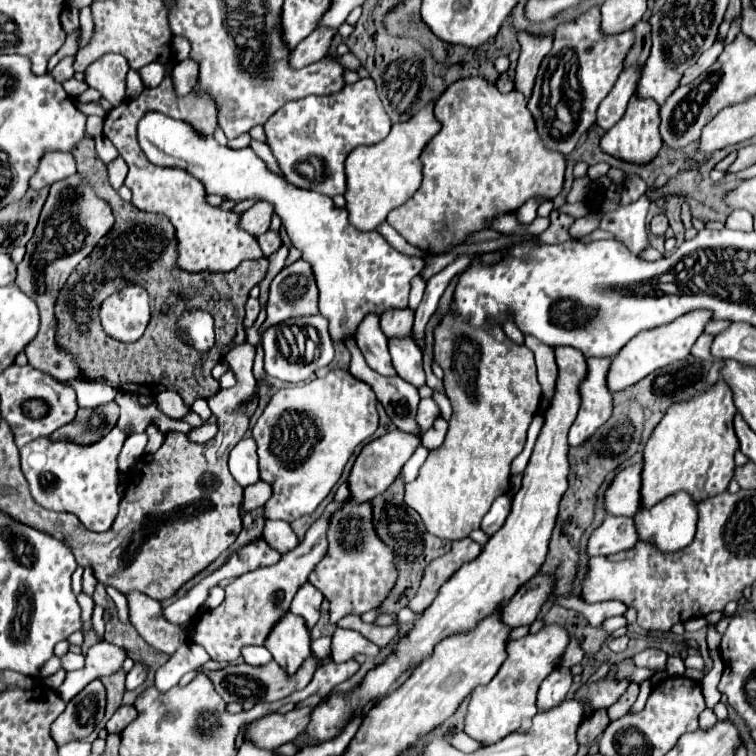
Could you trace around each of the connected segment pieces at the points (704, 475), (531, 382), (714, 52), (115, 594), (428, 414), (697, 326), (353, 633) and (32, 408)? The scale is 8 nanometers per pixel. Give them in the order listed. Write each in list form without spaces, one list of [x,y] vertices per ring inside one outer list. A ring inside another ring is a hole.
[[[719,380],[699,398],[673,404],[663,420],[653,430],[643,450],[641,472],[641,508],[655,506],[665,496],[679,490],[687,492],[697,504],[707,496],[717,496],[727,490],[733,478],[733,454],[739,448],[739,440],[733,432],[733,416],[737,408],[733,404],[731,388]]]
[[[453,308],[435,328],[435,362],[445,372],[443,386],[451,400],[453,414],[445,444],[429,452],[417,480],[405,488],[405,504],[419,512],[425,528],[431,534],[453,542],[477,530],[493,500],[509,490],[509,466],[527,442],[527,428],[539,408],[541,386],[537,382],[535,360],[529,348],[511,342],[497,326],[493,330],[471,328],[465,320],[455,316]]]
[[[715,42],[707,52],[703,52],[703,56],[691,66],[691,68],[687,68],[687,72],[683,74],[683,78],[681,78],[681,82],[679,82],[679,86],[685,86],[685,84],[691,84],[693,82],[693,78],[697,78],[699,74],[703,74],[717,58],[719,58],[719,54],[723,52],[723,42]]]
[[[106,586],[105,589],[107,594],[110,595],[115,603],[117,608],[117,618],[119,621],[124,624],[129,623],[128,603],[125,595],[121,594],[118,590],[115,590],[115,588],[110,586]]]
[[[425,398],[425,400],[419,402],[419,408],[417,408],[417,424],[419,424],[421,432],[425,432],[425,430],[431,428],[433,420],[437,418],[437,414],[439,414],[439,408],[437,408],[437,404],[431,398]]]
[[[705,310],[687,312],[685,316],[679,316],[679,320],[673,320],[669,324],[663,324],[661,328],[651,328],[649,332],[639,332],[637,336],[633,336],[633,340],[629,340],[629,344],[625,344],[625,348],[621,348],[617,356],[613,356],[613,362],[607,374],[609,390],[611,392],[623,390],[627,386],[637,384],[641,378],[645,378],[647,374],[659,368],[665,368],[677,360],[689,358],[693,344],[703,334],[709,320],[711,320],[711,312],[705,312]]]
[[[337,628],[333,634],[331,652],[333,652],[333,662],[347,662],[357,654],[365,654],[365,656],[373,658],[373,656],[377,656],[379,646],[375,646],[371,640],[367,640],[357,630]]]
[[[27,400],[25,402],[25,416],[31,416],[31,418],[41,418],[45,416],[47,408],[43,404],[43,400]]]

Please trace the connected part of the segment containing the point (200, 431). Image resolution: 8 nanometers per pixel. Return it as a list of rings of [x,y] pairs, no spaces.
[[[203,424],[203,426],[191,430],[191,440],[193,442],[207,442],[217,434],[217,430],[219,430],[217,424]]]

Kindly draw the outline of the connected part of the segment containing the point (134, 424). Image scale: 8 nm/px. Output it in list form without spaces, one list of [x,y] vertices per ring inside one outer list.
[[[117,392],[115,402],[121,408],[121,416],[117,420],[117,426],[121,428],[121,432],[125,432],[127,436],[131,434],[139,434],[145,432],[145,428],[149,426],[149,422],[157,424],[163,432],[169,430],[188,433],[192,427],[178,420],[171,420],[165,414],[161,414],[155,406],[155,402],[151,406],[141,406],[137,400],[137,394],[129,394],[129,392]]]

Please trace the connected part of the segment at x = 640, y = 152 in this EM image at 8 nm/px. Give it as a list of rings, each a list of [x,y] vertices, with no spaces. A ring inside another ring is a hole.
[[[635,94],[633,100],[629,100],[629,108],[627,108],[625,116],[611,130],[607,130],[605,136],[601,138],[601,150],[617,156],[621,160],[627,160],[627,162],[645,164],[651,158],[655,158],[659,148],[663,146],[663,140],[659,134],[659,124],[661,124],[659,104],[655,100],[643,100]]]

